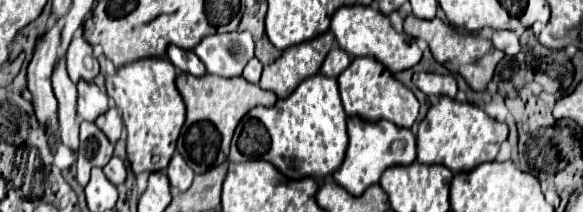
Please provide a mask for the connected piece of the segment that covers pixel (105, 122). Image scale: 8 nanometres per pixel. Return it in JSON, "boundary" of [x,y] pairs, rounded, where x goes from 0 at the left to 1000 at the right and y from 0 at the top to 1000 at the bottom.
{"boundary":[[[190,486],[190,505],[187,505],[187,524],[184,524],[180,542],[173,542],[163,580],[166,580],[166,599],[184,637],[184,656],[187,656],[190,675],[201,675],[201,665],[204,665],[208,618],[211,618],[211,571],[208,571],[204,514],[201,514],[194,486]]]}

